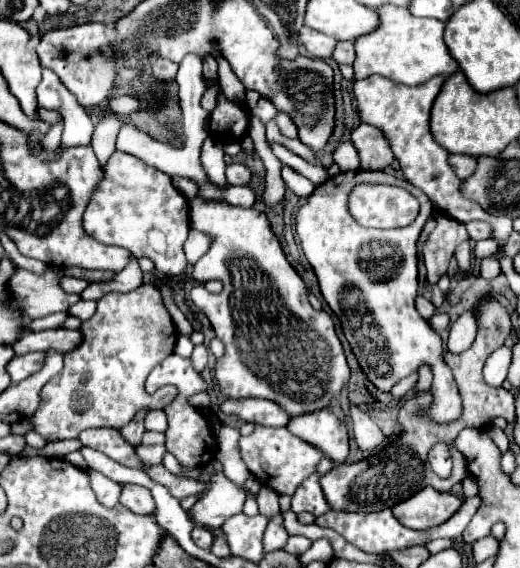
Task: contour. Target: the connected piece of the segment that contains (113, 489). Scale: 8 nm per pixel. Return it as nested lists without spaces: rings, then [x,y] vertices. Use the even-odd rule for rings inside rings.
[[[89,470],[89,476],[91,476],[91,486],[93,486],[99,502],[103,502],[103,506],[107,506],[107,508],[113,508],[119,502],[123,484],[117,484],[95,470]]]

